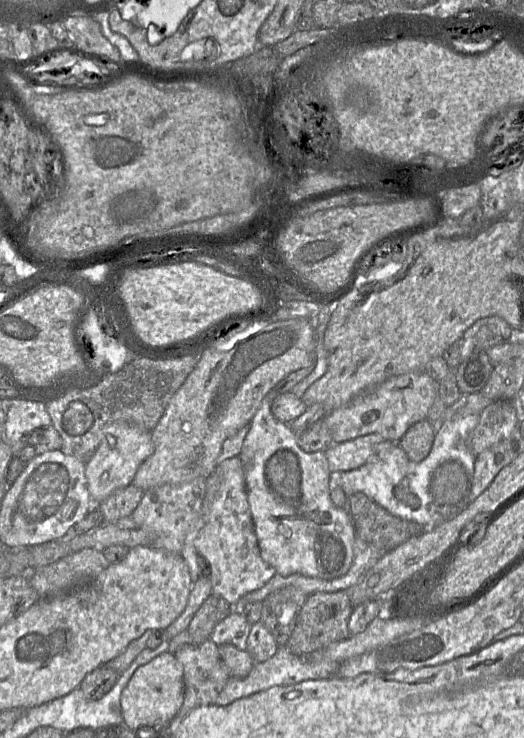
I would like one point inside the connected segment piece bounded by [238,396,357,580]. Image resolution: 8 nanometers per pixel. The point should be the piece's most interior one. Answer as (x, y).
(299, 530)

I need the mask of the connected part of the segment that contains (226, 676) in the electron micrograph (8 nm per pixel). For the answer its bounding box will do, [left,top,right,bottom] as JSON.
[173,638,231,720]

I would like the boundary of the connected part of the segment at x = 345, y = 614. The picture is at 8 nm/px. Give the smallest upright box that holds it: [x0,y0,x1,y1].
[286,591,352,655]

